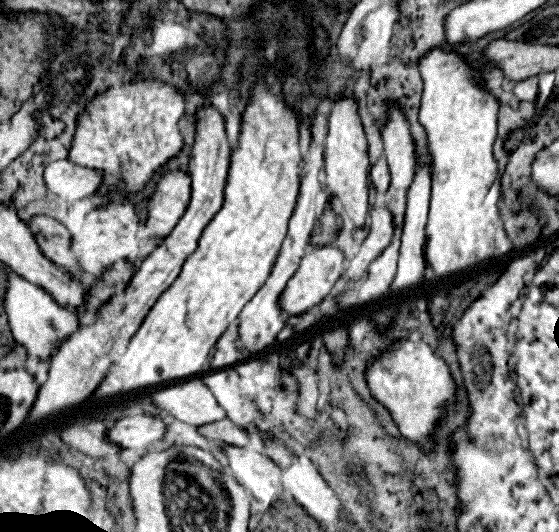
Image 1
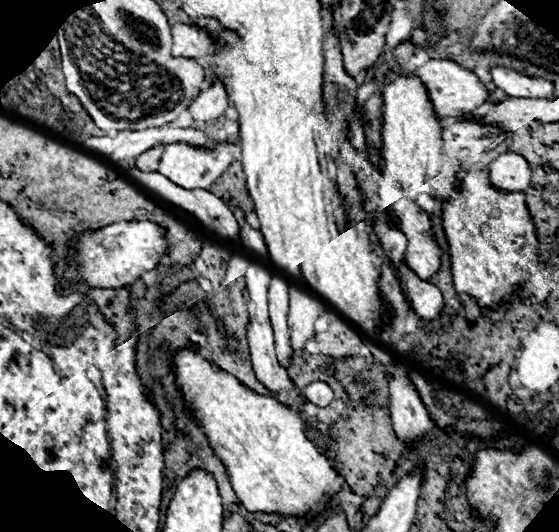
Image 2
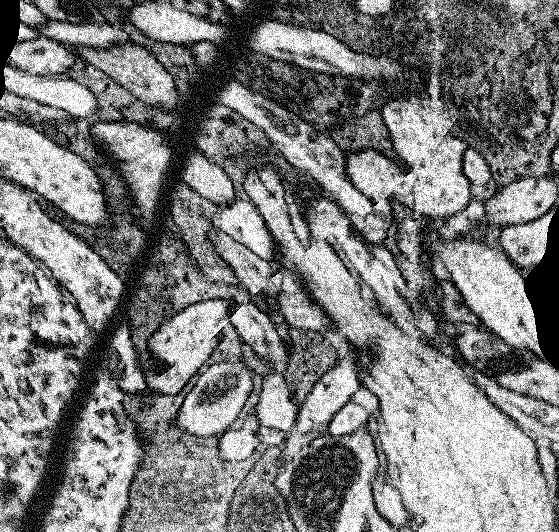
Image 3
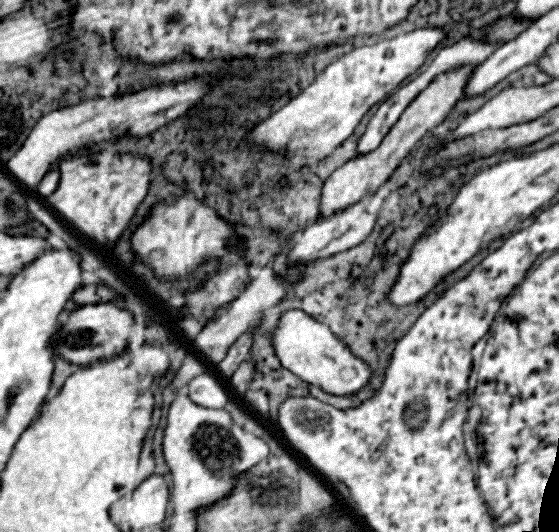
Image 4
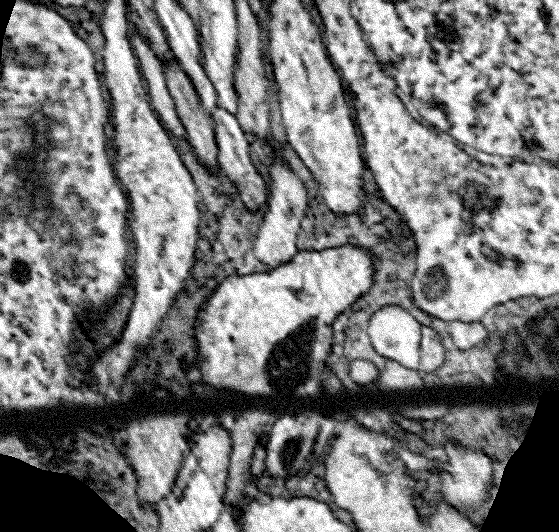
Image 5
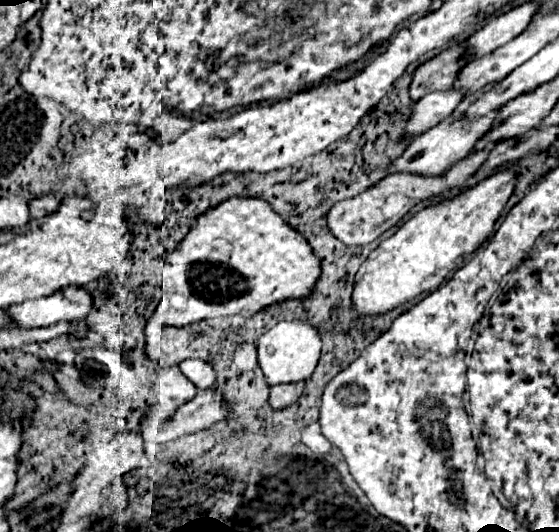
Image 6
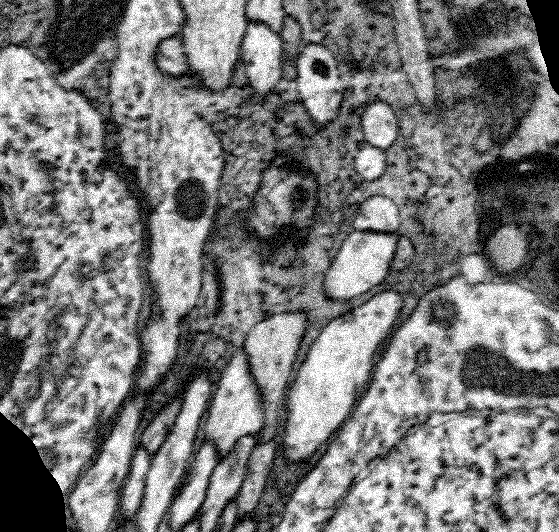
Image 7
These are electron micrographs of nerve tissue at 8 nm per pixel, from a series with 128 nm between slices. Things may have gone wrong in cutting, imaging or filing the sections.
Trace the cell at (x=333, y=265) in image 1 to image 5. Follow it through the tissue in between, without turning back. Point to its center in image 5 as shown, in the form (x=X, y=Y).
(x=192, y=113)

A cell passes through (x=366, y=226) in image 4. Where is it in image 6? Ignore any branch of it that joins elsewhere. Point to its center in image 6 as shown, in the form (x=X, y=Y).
(x=426, y=114)

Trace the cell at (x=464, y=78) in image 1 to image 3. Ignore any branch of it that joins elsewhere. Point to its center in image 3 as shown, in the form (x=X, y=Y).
(x=154, y=169)

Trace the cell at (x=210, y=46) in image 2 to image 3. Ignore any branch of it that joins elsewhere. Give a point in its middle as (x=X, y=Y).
(x=388, y=503)

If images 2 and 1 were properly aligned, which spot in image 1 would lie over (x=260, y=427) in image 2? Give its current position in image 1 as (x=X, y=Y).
(x=437, y=206)

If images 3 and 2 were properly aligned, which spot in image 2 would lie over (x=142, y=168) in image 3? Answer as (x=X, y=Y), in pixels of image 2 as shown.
(x=261, y=441)

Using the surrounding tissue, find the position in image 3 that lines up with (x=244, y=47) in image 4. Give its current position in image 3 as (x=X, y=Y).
(x=293, y=16)

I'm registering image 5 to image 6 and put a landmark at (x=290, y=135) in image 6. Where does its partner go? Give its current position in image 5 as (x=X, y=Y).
(x=177, y=232)

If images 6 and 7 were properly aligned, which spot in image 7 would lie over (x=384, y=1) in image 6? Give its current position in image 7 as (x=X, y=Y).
(x=61, y=425)

